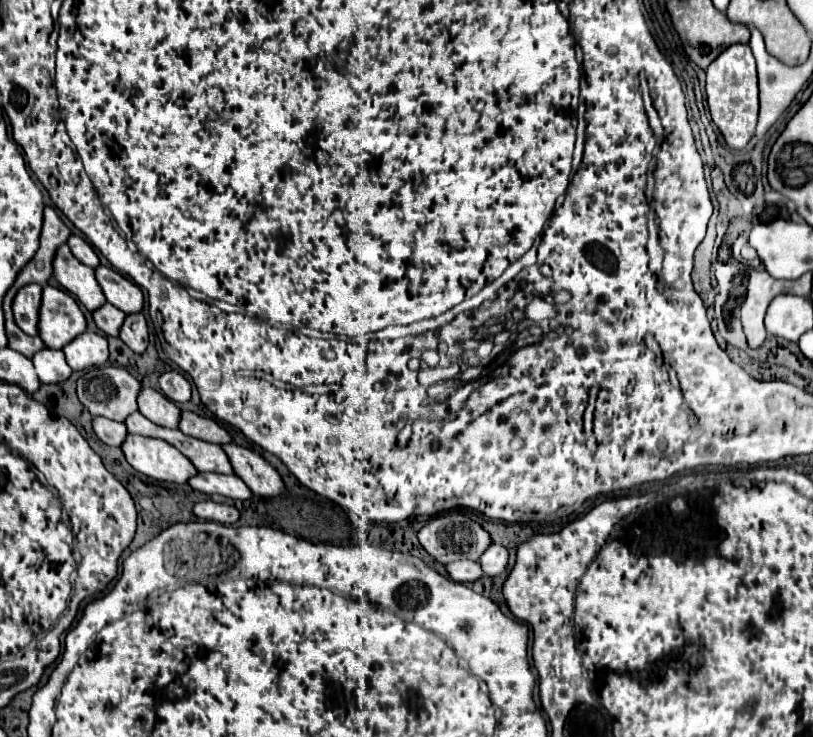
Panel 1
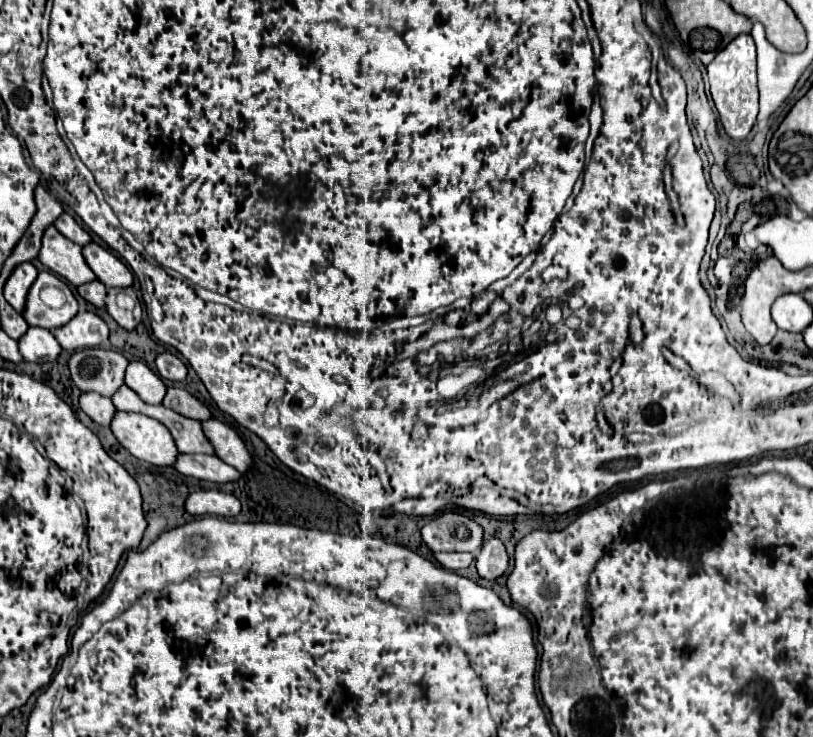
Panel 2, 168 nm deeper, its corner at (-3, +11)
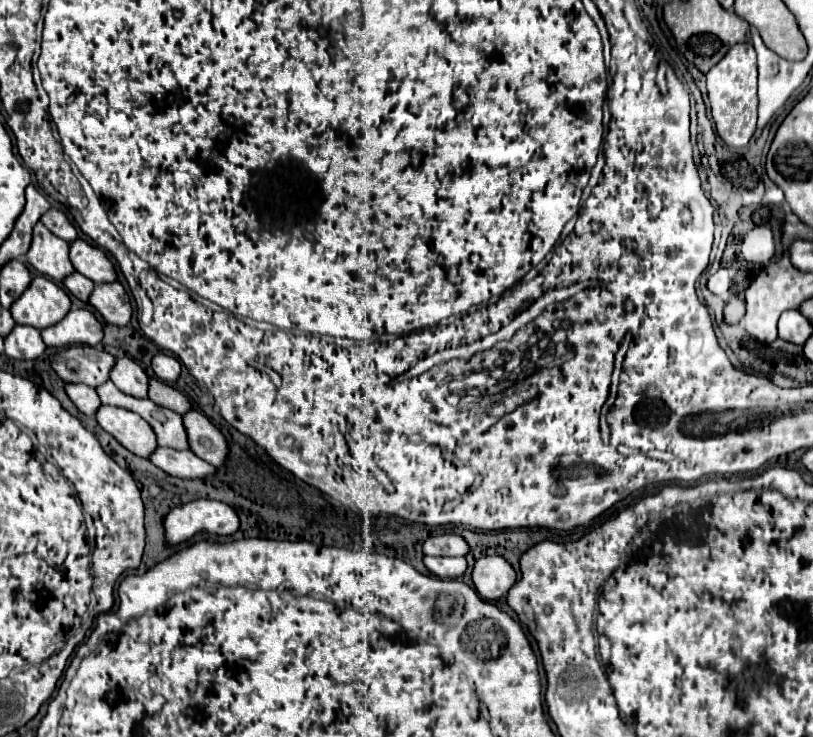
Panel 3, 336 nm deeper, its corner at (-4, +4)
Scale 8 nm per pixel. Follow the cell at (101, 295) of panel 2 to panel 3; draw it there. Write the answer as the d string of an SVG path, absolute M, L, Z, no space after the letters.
M72 272L72 274L64 276L64 278L62 278L62 284L64 284L64 288L66 288L68 292L72 292L72 294L74 294L78 300L82 300L82 302L88 300L90 290L94 288L94 282L90 282L90 278L84 278L84 276L78 274L78 272Z

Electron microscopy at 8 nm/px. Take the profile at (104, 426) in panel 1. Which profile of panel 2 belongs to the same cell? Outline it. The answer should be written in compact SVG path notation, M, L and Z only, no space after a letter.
M83 393L81 399L79 399L79 405L81 405L81 409L83 409L95 423L105 425L105 427L111 425L113 417L115 417L115 413L117 413L117 409L115 409L115 405L111 403L111 399L101 397L101 395L97 395L97 393Z

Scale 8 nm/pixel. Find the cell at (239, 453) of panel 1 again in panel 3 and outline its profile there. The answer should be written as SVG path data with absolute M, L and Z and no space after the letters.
M198 410L182 414L182 422L188 434L190 450L212 466L222 466L228 456L228 446L222 432Z

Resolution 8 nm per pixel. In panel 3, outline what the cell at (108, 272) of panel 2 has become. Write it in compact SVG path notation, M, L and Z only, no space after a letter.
M72 240L70 242L70 252L68 252L68 258L74 266L76 272L84 274L86 278L90 278L92 282L110 282L110 280L116 280L116 272L114 272L114 266L112 262L106 258L106 254L96 248L96 246L90 246L88 242L84 240Z

